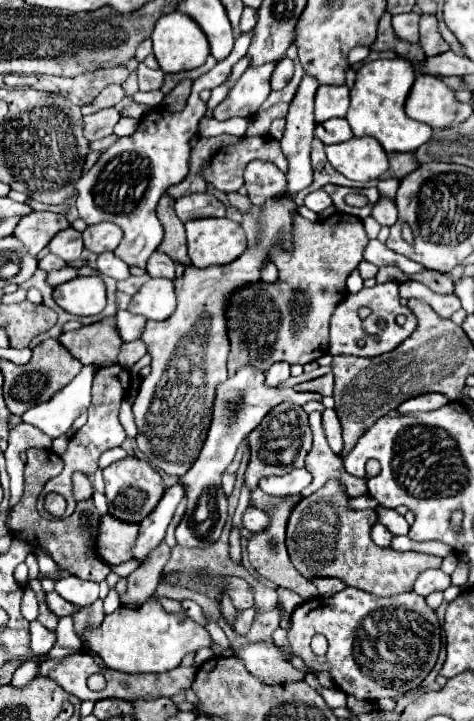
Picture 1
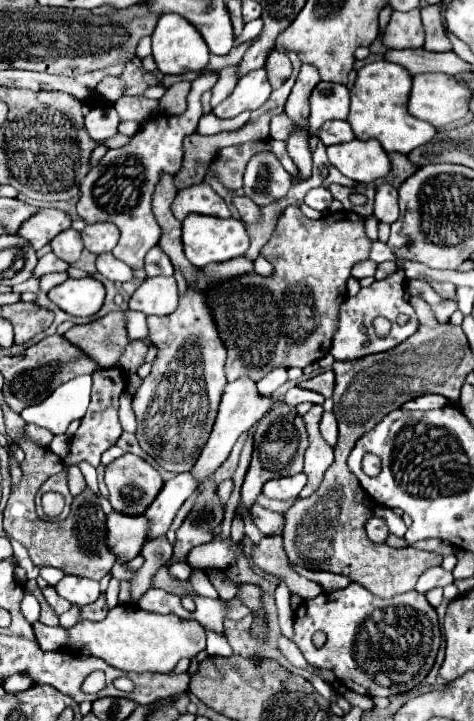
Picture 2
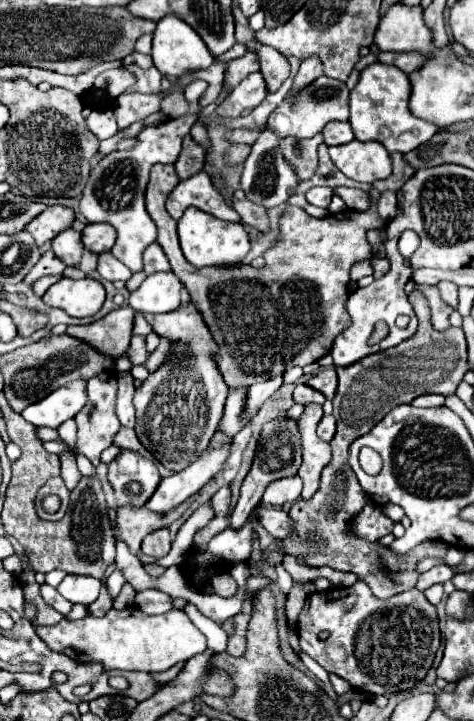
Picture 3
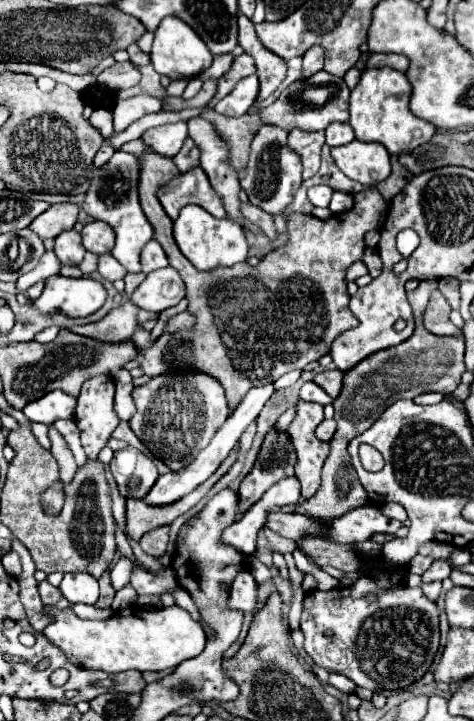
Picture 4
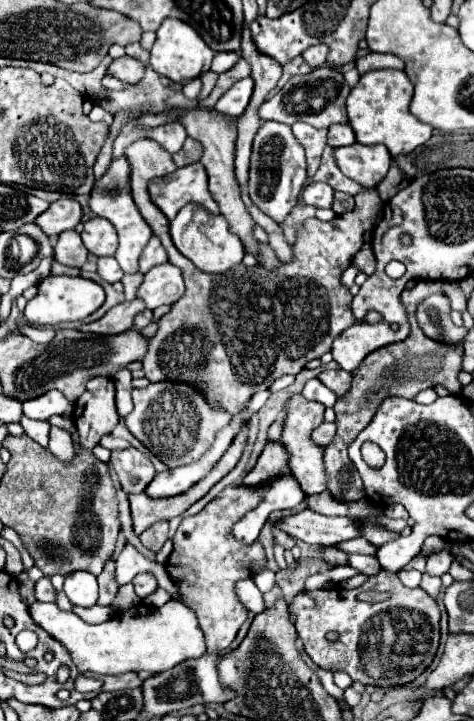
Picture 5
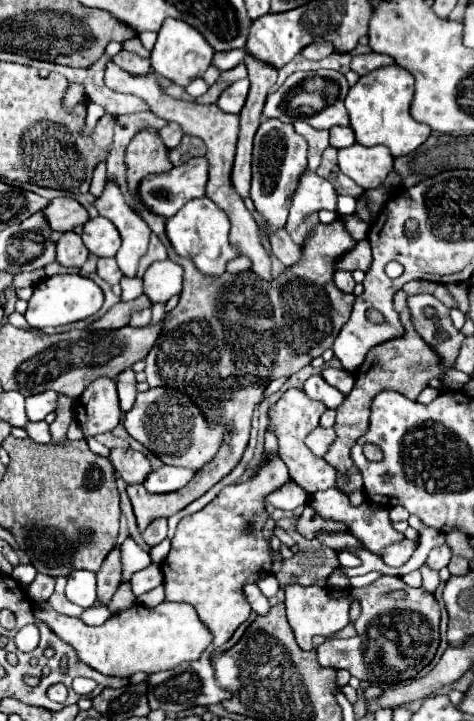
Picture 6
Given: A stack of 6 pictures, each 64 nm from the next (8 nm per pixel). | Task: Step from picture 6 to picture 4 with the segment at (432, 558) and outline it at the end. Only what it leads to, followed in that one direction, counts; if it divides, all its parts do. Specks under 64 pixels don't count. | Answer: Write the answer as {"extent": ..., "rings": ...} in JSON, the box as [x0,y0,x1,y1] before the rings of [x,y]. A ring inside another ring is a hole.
{"extent":[422,560,452,582],"rings":[[[436,560],[424,574],[422,574],[422,582],[434,582],[434,580],[444,580],[444,578],[448,578],[450,576],[450,572],[452,572],[452,568],[450,568],[450,564],[448,564],[448,560]]]}

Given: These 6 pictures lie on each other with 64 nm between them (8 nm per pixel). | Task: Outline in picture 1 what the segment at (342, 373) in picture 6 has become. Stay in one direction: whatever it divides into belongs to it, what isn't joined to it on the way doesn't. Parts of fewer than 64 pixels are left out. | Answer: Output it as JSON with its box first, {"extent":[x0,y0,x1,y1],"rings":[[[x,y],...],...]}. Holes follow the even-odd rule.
{"extent":[294,374,334,396],"rings":[[[326,374],[326,376],[320,376],[316,380],[296,384],[294,390],[298,390],[298,392],[318,392],[322,396],[330,396],[332,394],[332,386],[334,386],[334,374]]]}

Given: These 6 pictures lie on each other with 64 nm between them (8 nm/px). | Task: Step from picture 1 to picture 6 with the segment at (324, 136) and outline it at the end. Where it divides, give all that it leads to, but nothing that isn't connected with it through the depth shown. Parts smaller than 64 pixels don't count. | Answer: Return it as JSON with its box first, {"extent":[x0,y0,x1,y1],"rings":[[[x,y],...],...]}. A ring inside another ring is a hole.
{"extent":[330,126,354,148],"rings":[[[332,126],[330,128],[330,146],[334,148],[348,148],[352,146],[354,140],[354,130],[352,128],[344,128],[344,126]]]}

